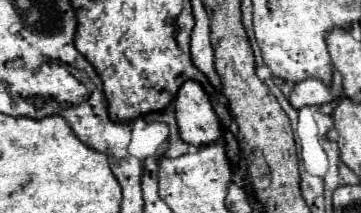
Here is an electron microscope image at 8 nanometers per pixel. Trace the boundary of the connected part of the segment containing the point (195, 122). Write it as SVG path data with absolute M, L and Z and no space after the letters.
M194 80L184 82L178 90L176 120L182 140L194 146L214 144L224 134L224 128L212 108L208 94Z

